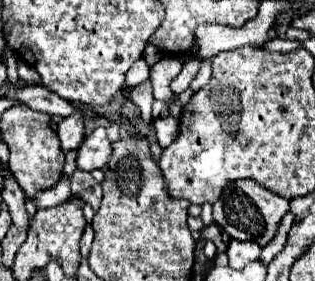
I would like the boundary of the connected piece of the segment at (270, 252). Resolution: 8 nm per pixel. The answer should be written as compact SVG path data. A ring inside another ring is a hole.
M289 213L281 219L281 223L279 223L279 229L277 229L277 233L275 233L275 237L263 247L263 251L261 251L261 261L263 263L271 263L281 251L283 251L283 247L285 247L285 243L287 243L287 233L289 233L289 229L291 229L291 223L293 221L289 221Z

